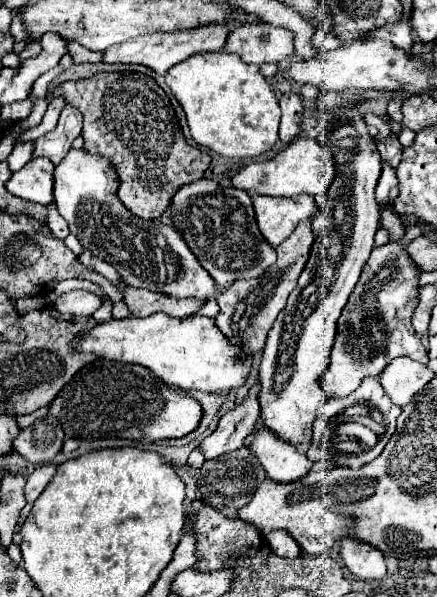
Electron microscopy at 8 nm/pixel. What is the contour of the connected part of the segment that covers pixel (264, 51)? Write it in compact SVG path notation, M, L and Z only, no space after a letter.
M255 21L237 25L237 29L229 33L223 51L239 55L245 63L261 65L283 61L295 49L293 35L285 27Z

